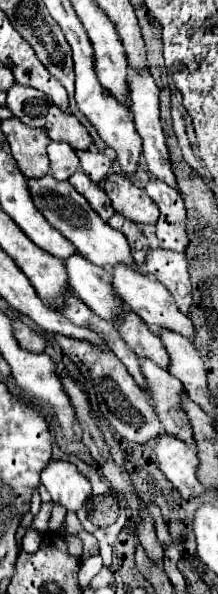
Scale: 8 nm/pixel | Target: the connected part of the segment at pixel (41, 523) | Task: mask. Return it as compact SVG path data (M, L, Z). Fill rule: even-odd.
M48 501L48 503L42 503L42 507L40 507L40 513L34 517L34 521L32 521L32 527L36 527L36 529L40 529L40 533L44 533L44 531L48 531L48 519L50 519L50 513L52 513L52 501Z

